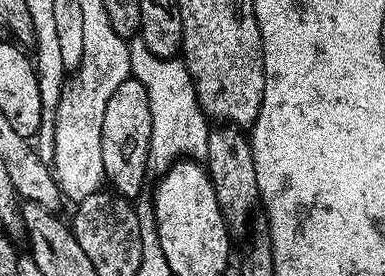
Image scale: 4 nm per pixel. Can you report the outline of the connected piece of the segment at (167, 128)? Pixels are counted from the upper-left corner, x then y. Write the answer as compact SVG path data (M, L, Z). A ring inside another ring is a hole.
M139 37L133 38L128 44L131 78L142 81L146 88L146 97L150 101L150 149L148 150L148 170L152 173L163 173L173 163L183 159L192 151L192 93L194 81L188 72L183 58L163 59L154 57L150 49Z

